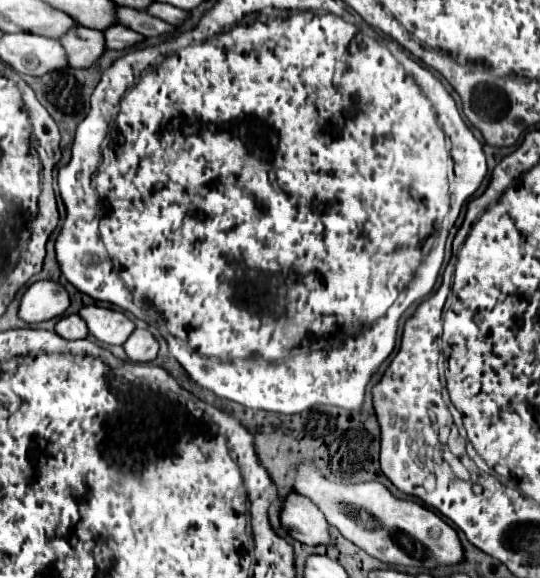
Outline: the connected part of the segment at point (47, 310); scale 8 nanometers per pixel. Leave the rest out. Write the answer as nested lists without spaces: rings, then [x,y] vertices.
[[[39,280],[27,288],[21,298],[19,316],[25,322],[43,322],[63,316],[71,300],[63,284],[53,280]]]

